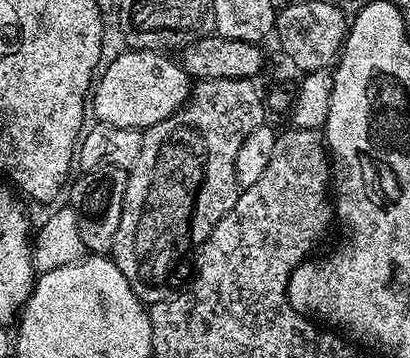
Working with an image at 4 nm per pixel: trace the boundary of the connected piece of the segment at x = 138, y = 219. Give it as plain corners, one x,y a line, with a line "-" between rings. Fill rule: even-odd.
251,79
199,81
184,108
169,119
142,130
143,142
137,163
127,174
121,223
111,244
110,258
129,279
133,291
144,303
174,297
192,276
193,258
204,239
222,217
235,206
241,187
235,175
235,160
241,143
258,125
264,124
265,101

